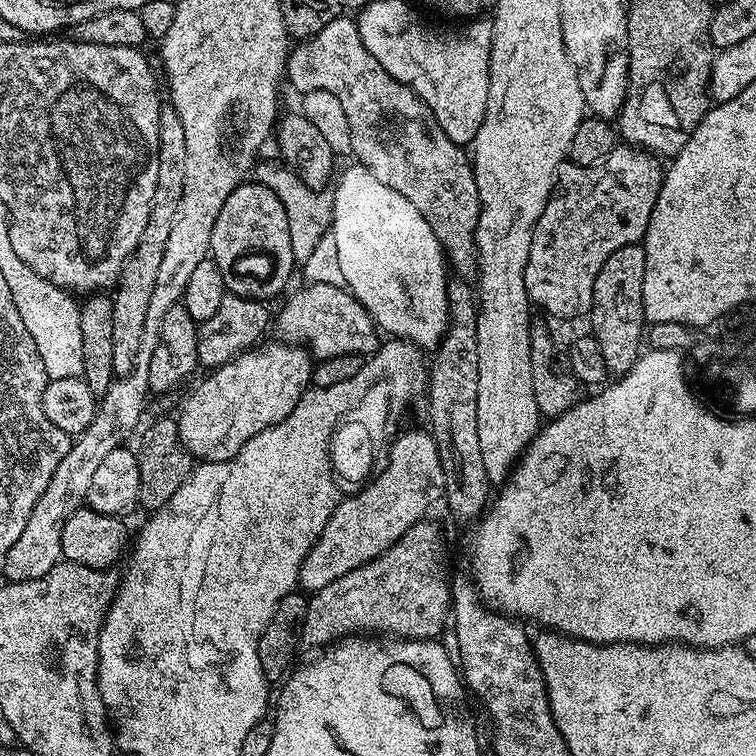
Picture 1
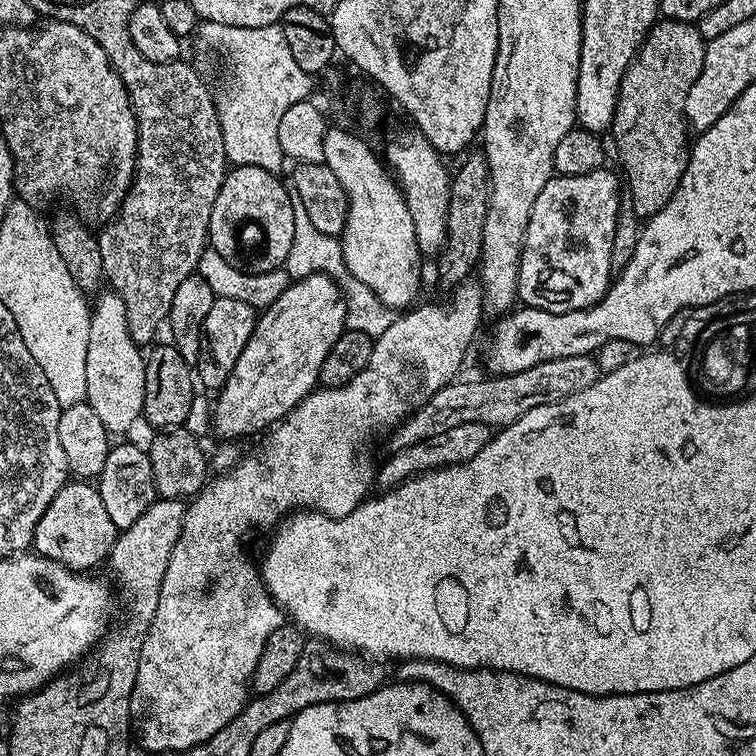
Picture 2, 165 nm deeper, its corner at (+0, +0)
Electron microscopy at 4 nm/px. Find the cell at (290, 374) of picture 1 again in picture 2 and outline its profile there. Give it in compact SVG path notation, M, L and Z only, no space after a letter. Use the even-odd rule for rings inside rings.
M312 273L308 277L303 277L301 280L292 280L291 284L285 290L280 298L270 307L263 309L259 313L256 329L254 334L250 334L250 342L246 342L246 350L242 350L242 354L238 357L238 362L234 365L234 370L230 374L230 378L226 378L223 388L219 389L217 400L214 400L212 410L212 428L218 435L224 436L225 441L239 441L239 436L252 436L255 432L263 433L265 430L271 429L273 425L284 419L288 413L293 412L305 398L314 391L317 385L320 384L320 371L322 370L322 362L326 362L326 354L330 354L330 346L334 346L334 342L338 342L338 338L344 333L346 322L346 302L344 296L340 292L340 288L335 281L328 275L322 273Z

